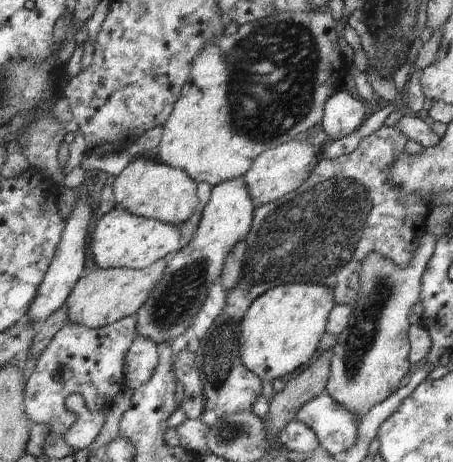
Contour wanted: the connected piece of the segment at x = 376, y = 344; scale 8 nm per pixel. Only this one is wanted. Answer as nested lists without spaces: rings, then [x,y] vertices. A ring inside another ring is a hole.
[[[423,234],[417,241],[418,245],[414,256],[407,266],[395,265],[391,259],[377,252],[369,252],[362,261],[359,278],[360,298],[353,306],[354,310],[349,325],[343,330],[343,333],[339,334],[337,343],[332,348],[330,376],[326,385],[328,394],[359,420],[373,406],[387,400],[394,391],[397,391],[400,388],[401,379],[410,371],[409,316],[413,306],[419,302],[422,275],[427,267],[427,262],[434,254],[436,239],[434,235]]]

